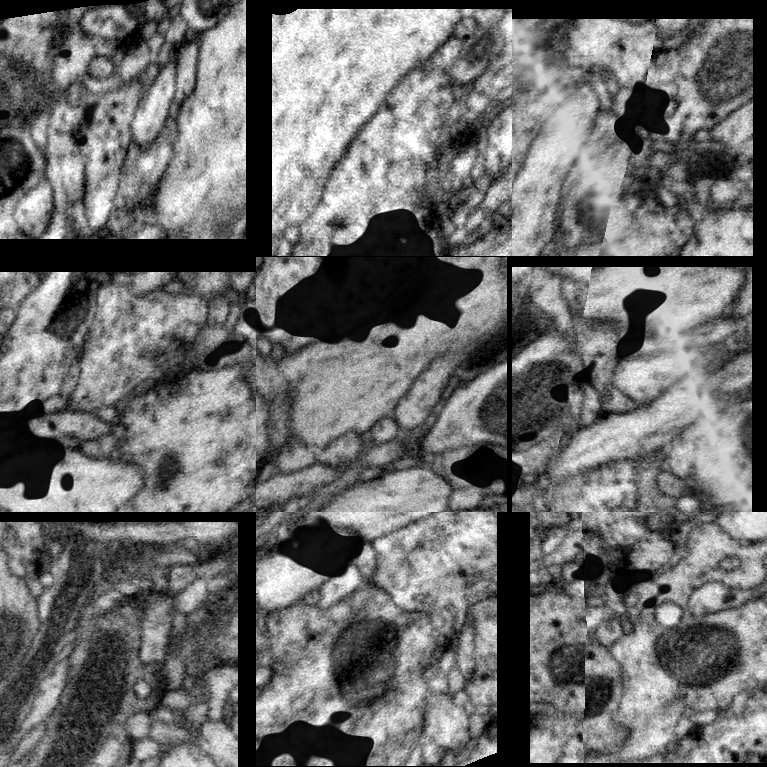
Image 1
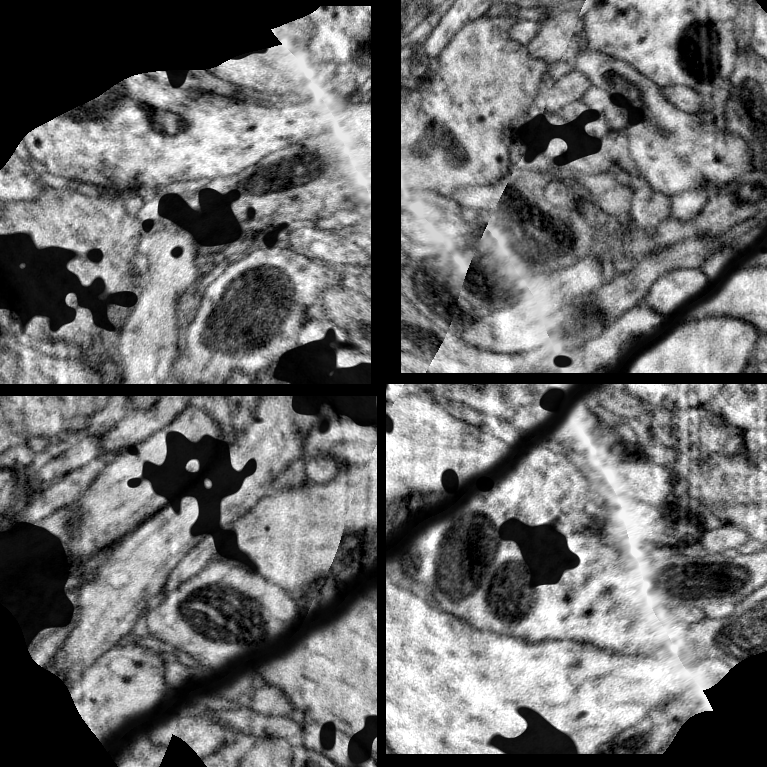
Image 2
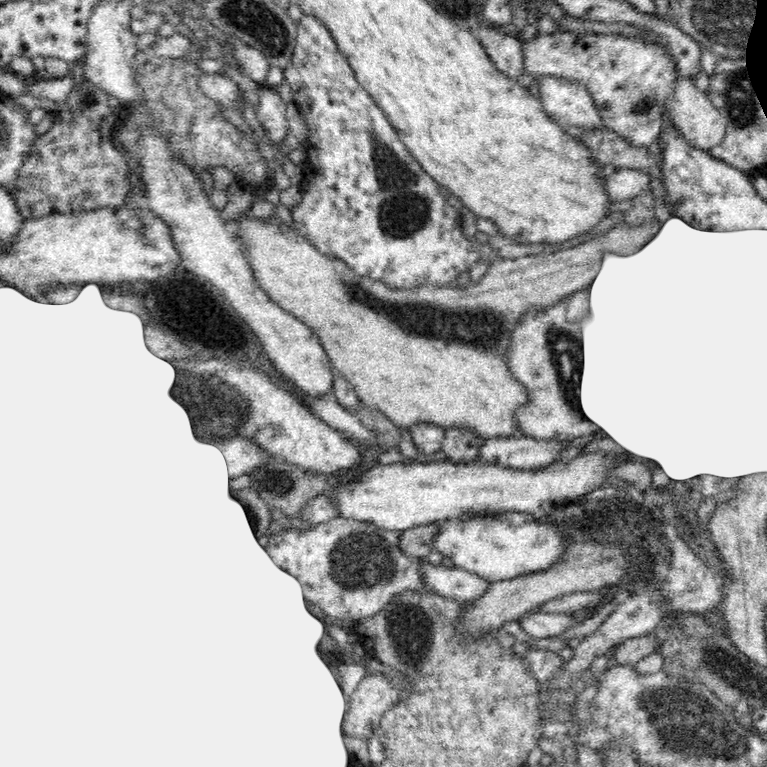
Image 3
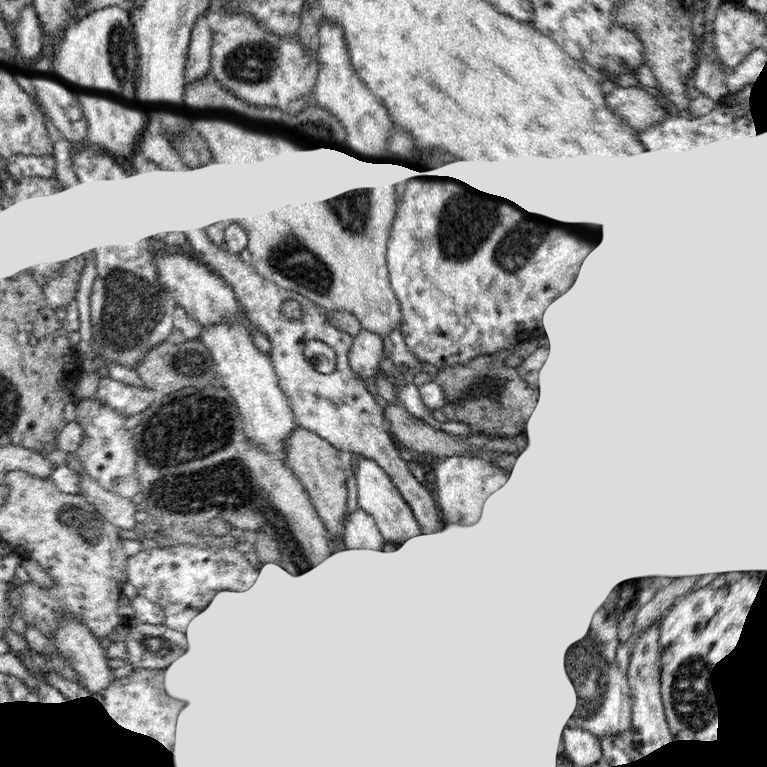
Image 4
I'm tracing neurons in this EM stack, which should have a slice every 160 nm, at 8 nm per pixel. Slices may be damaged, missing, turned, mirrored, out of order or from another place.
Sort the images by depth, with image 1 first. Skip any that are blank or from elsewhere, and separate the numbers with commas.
1, 3, 2, 4

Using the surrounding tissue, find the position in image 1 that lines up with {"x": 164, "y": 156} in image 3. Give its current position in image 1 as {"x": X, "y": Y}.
{"x": 529, "y": 188}

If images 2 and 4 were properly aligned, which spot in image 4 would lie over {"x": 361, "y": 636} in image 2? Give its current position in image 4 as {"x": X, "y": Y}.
{"x": 434, "y": 99}

